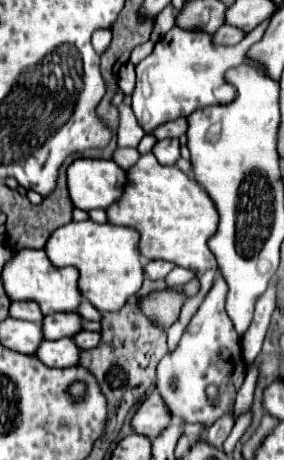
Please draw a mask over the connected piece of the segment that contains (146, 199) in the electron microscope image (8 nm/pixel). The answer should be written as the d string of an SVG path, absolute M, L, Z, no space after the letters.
M153 153L141 155L139 161L125 171L127 185L123 187L123 197L105 209L107 223L127 225L139 231L139 253L141 257L171 261L183 269L195 271L201 291L187 298L182 306L179 319L167 330L168 352L175 350L189 321L203 302L203 297L213 285L217 275L217 263L207 247L207 239L217 231L217 209L209 195L201 189L197 181L187 177L175 165L161 165Z

